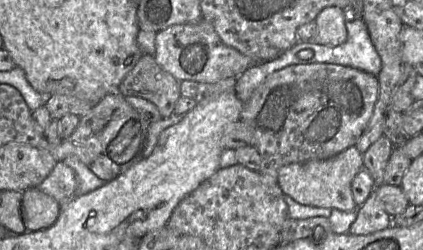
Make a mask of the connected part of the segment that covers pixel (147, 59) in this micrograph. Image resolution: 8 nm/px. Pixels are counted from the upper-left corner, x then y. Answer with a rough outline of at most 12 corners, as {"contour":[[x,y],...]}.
{"contour":[[144,54],[118,89],[174,113],[180,81]]}

